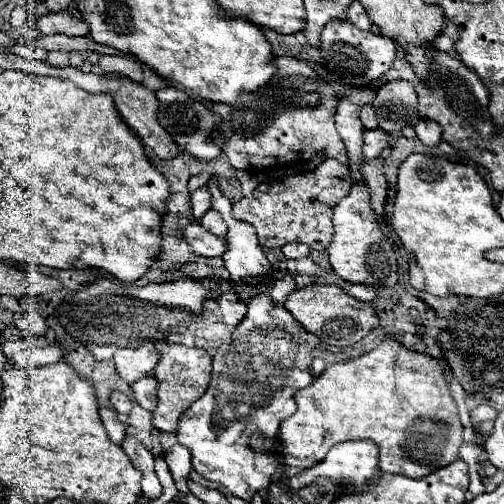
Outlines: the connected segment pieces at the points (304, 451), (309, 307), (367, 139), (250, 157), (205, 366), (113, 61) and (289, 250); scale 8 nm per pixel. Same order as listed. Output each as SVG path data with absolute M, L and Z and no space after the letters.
M386 338L380 346L376 346L364 356L328 364L312 386L306 386L296 392L294 400L298 408L290 418L282 422L280 428L280 450L286 464L284 476L294 476L300 470L314 466L326 456L330 446L354 438L370 438L380 446L380 468L384 472L404 474L410 478L422 478L458 460L458 448L462 446L464 426L458 418L458 406L450 396L442 366L432 356L408 350L394 338Z
M310 284L304 288L298 288L290 294L286 300L286 310L312 334L320 336L324 342L334 346L352 346L360 338L364 338L372 328L378 326L378 316L372 304L360 302L346 294L338 286L326 286L326 284Z
M374 128L374 130L366 130L364 132L364 160L372 160L376 156L380 156L380 152L390 144L390 134Z
M280 56L274 60L278 72L270 78L270 82L252 94L242 94L234 104L214 104L214 112L222 116L222 134L226 136L224 152L230 158L230 164L236 170L246 172L260 172L268 166L284 166L286 162L302 162L310 160L316 152L324 152L326 158L348 162L344 144L334 126L334 112L336 112L336 94L328 82L324 82L304 60Z
M166 344L158 346L158 366L154 366L154 378L158 380L158 402L152 412L152 426L160 432L176 432L178 418L186 406L198 400L210 382L212 372L212 356L202 348L190 348L184 344Z
M100 56L98 66L102 68L104 74L118 72L118 74L128 76L134 82L142 82L142 76L144 76L142 64L130 56Z
M290 242L290 244L282 246L282 252L286 258L302 258L302 256L310 254L310 246L300 244L300 242Z

